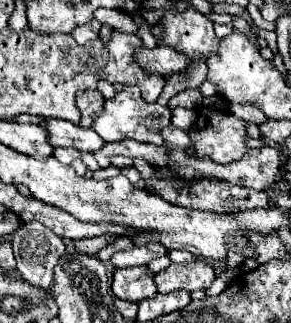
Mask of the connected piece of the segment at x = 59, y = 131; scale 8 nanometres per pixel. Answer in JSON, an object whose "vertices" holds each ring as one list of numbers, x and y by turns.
{"vertices":[[46,119,46,129,50,133,50,143,54,147,72,147,76,151,96,153,104,147,104,139,86,127,62,121,62,119]]}

